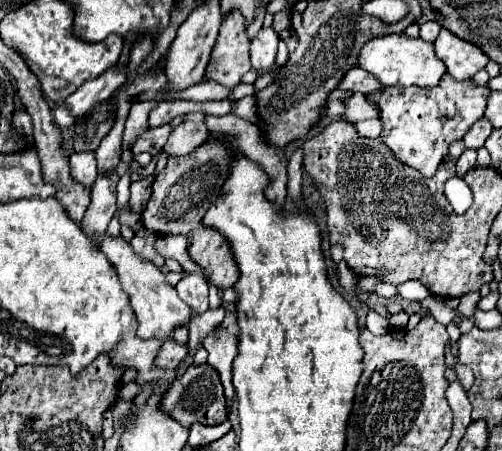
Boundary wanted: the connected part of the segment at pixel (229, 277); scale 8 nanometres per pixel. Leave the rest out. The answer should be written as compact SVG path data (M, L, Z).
M212 138L204 142L198 150L186 154L186 156L170 156L166 168L154 178L152 182L152 196L142 212L142 222L148 230L156 234L184 234L190 244L190 256L196 264L200 264L208 272L210 284L224 290L238 282L240 272L238 264L232 256L232 248L226 238L222 238L220 232L210 230L202 224L204 214L214 204L216 196L222 192L224 182L230 176L232 166L232 148L222 144L220 138Z

